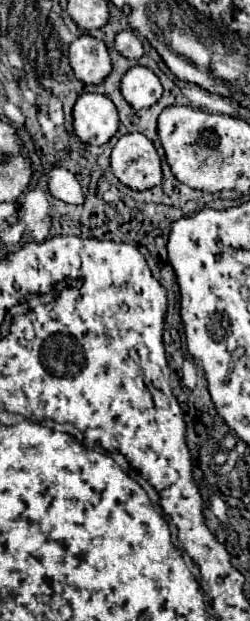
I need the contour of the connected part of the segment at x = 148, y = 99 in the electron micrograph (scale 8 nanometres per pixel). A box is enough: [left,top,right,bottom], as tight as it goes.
[121,66,163,110]

